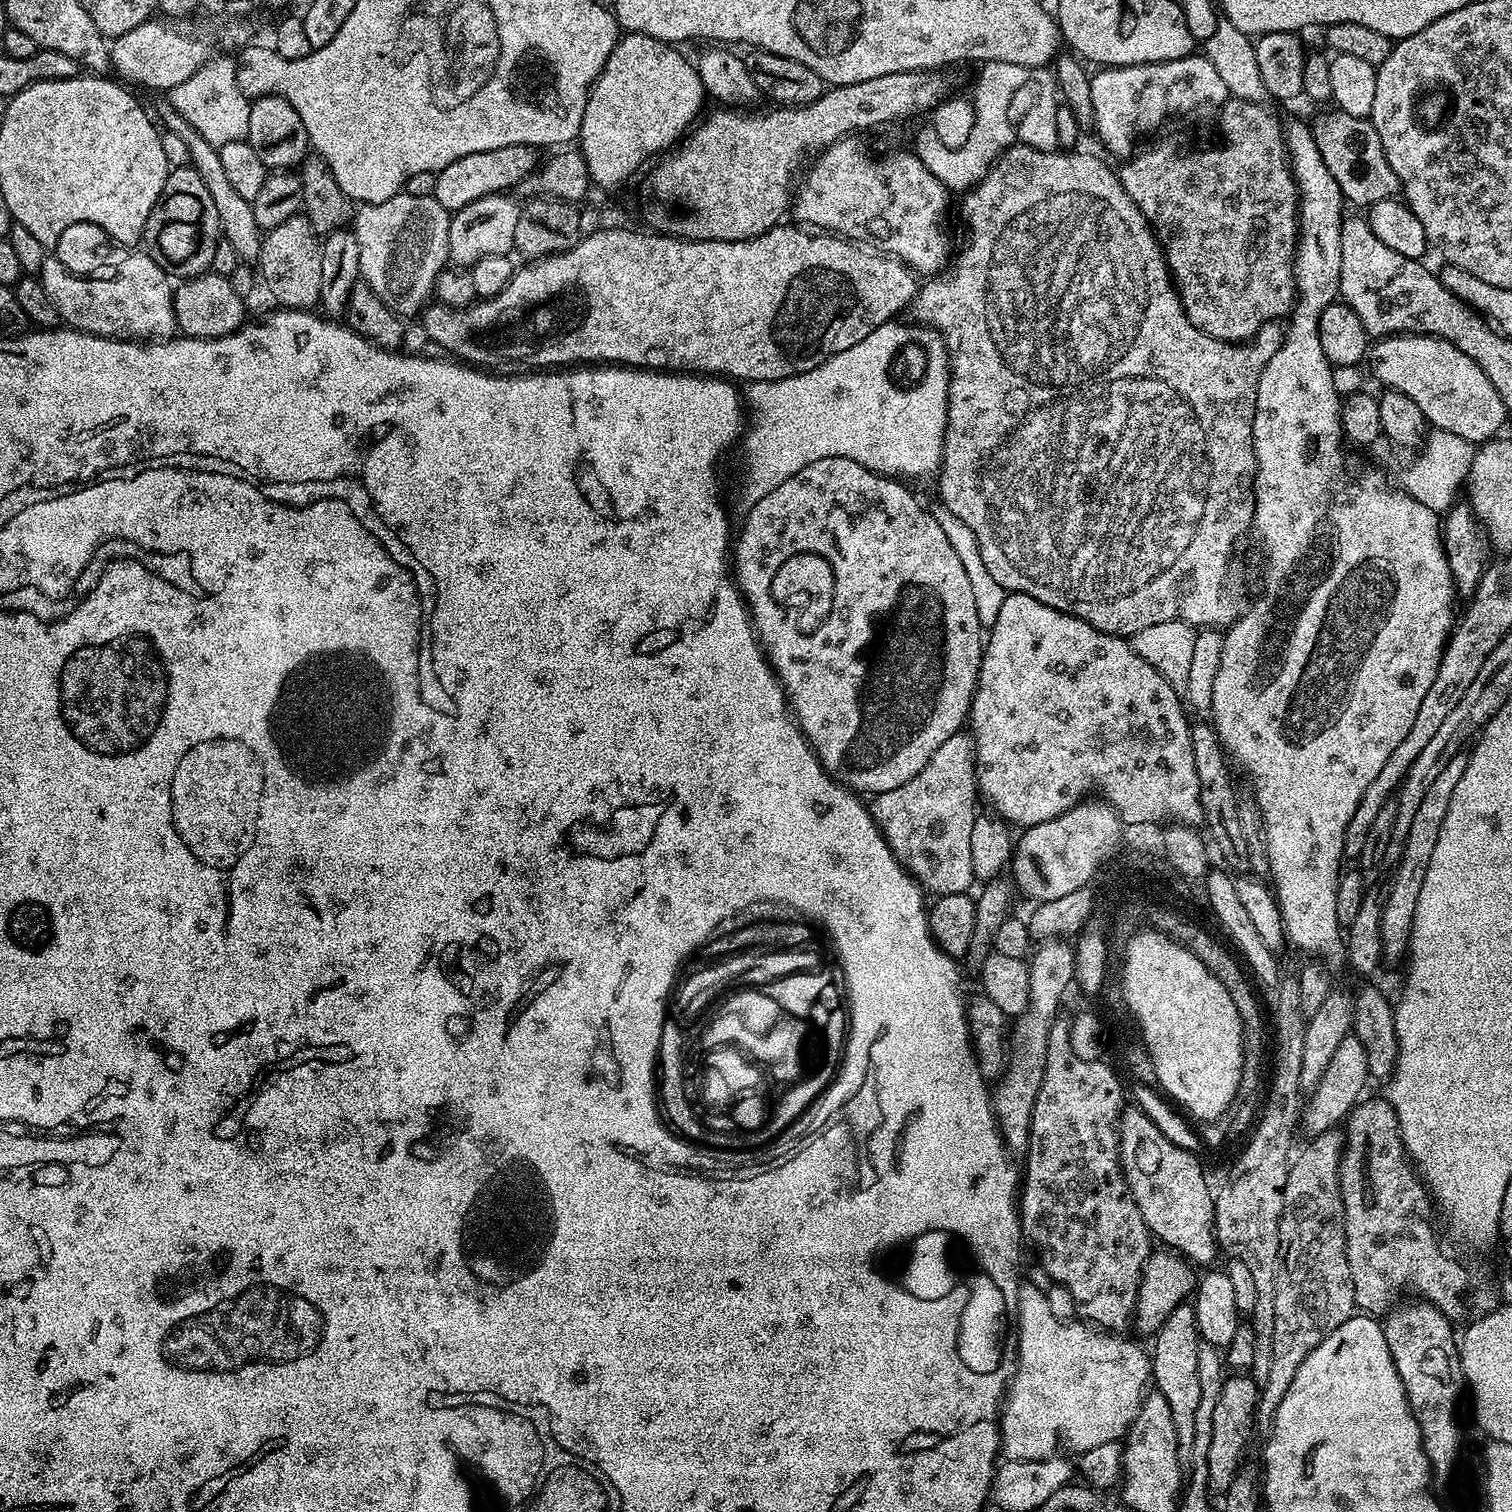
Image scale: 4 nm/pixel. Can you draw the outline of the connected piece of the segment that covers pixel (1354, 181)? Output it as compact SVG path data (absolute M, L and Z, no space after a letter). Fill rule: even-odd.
M1339 110L1331 111L1318 113L1310 120L1310 127L1318 152L1322 154L1330 174L1334 174L1334 182L1338 182L1345 201L1349 205L1371 206L1399 197L1400 179L1394 170L1390 170L1390 162L1386 162L1378 130L1374 130L1371 119Z

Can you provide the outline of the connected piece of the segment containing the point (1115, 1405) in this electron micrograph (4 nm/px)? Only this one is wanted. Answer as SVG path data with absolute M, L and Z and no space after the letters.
M1027 1282L1021 1283L1020 1293L1016 1299L1016 1315L1014 1317L1014 1335L1016 1338L1016 1370L1010 1381L1010 1387L1002 1401L1002 1411L998 1417L1000 1421L1000 1438L1002 1441L1002 1456L1004 1460L1045 1460L1057 1455L1060 1440L1068 1448L1073 1448L1076 1454L1086 1450L1094 1450L1094 1446L1102 1446L1102 1442L1114 1442L1128 1435L1128 1427L1134 1422L1134 1418L1140 1413L1140 1406L1144 1403L1146 1389L1150 1384L1152 1375L1152 1362L1147 1351L1144 1352L1132 1340L1123 1340L1120 1334L1113 1334L1107 1330L1097 1330L1087 1322L1080 1324L1063 1324L1056 1317L1052 1304L1035 1288Z

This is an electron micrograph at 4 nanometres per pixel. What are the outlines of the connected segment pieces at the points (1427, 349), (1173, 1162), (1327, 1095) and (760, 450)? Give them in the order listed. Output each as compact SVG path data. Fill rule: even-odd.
M1385 336L1377 339L1370 348L1372 372L1385 385L1385 389L1406 394L1418 410L1422 410L1425 421L1433 429L1458 434L1458 438L1466 438L1479 446L1495 437L1496 432L1504 424L1504 419L1510 416L1510 409L1502 402L1498 390L1494 390L1494 382L1482 374L1482 366L1474 362L1474 358L1466 358L1456 344L1448 340L1440 340L1436 336Z
M1137 1106L1125 1107L1120 1113L1120 1167L1124 1169L1124 1181L1128 1183L1142 1218L1149 1232L1161 1245L1175 1250L1187 1258L1193 1265L1208 1264L1218 1254L1215 1226L1214 1192L1208 1189L1208 1180L1204 1177L1204 1168L1195 1151L1188 1151L1175 1145L1166 1138L1158 1126Z
M1349 1034L1338 1042L1338 1050L1334 1050L1334 1058L1330 1058L1330 1066L1326 1066L1324 1076L1311 1089L1302 1109L1302 1128L1308 1131L1309 1137L1323 1132L1331 1132L1337 1126L1343 1125L1349 1112L1360 1103L1365 1095L1364 1087L1370 1084L1366 1049L1356 1035ZM1364 1092L1364 1093L1363 1093ZM1312 1096L1312 1097L1310 1097Z
M889 322L878 326L873 332L866 334L866 338L862 338L862 342L850 346L850 350L842 350L842 354L834 354L826 363L819 364L814 370L806 370L802 374L787 376L781 380L754 380L745 387L746 408L751 416L742 438L747 468L742 492L745 505L751 506L758 503L762 498L766 498L766 494L770 494L770 490L774 490L774 486L782 486L782 482L794 478L794 474L798 474L798 470L810 466L810 462L822 462L822 458L850 458L857 460L872 472L893 478L935 477L939 473L944 462L944 435L948 429L948 382L950 379L948 348L936 329L921 326L915 322L900 323Z

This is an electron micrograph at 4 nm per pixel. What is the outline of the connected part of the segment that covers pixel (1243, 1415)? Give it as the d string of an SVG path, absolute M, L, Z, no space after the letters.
M1232 1374L1222 1386L1222 1398L1218 1398L1214 1409L1214 1435L1210 1437L1210 1482L1213 1493L1227 1492L1230 1482L1234 1482L1236 1469L1245 1459L1244 1451L1248 1448L1248 1439L1254 1436L1256 1423L1256 1404L1260 1401L1261 1389L1248 1374Z

